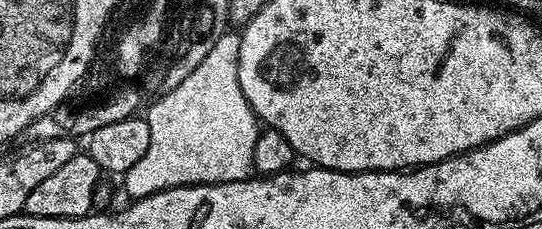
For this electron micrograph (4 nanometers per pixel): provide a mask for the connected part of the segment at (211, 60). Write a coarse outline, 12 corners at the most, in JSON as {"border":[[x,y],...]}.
{"border":[[226,31],[148,108],[141,200],[253,175],[262,125]]}

